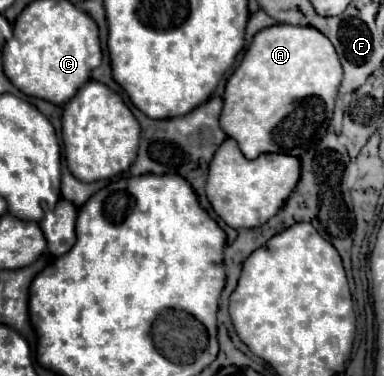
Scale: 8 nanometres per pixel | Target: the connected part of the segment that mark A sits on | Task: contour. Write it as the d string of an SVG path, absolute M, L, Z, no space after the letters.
M275 24L263 28L255 34L251 46L247 48L241 64L235 68L227 80L221 112L221 128L229 138L235 138L241 152L247 158L257 158L261 152L281 152L291 156L301 156L305 150L315 146L317 136L327 128L335 96L341 84L341 62L329 38L311 26L291 26Z

